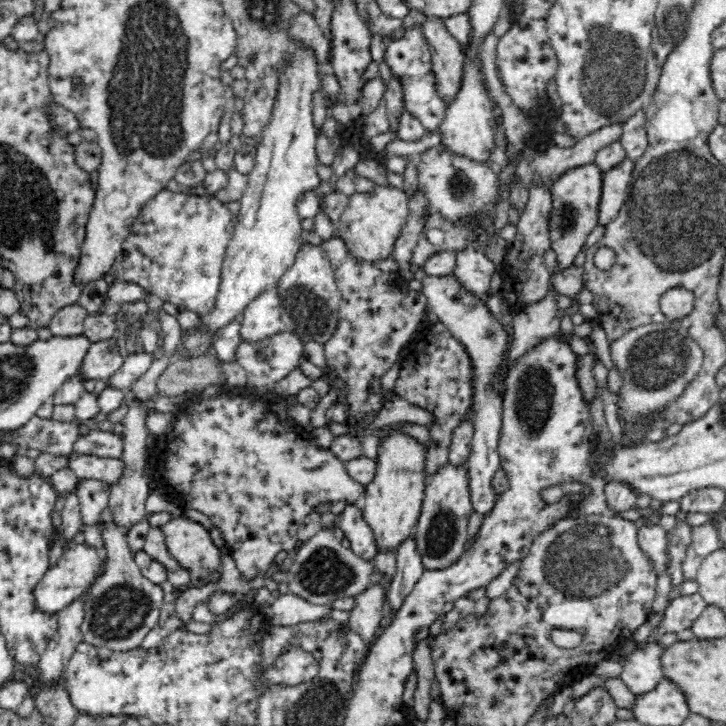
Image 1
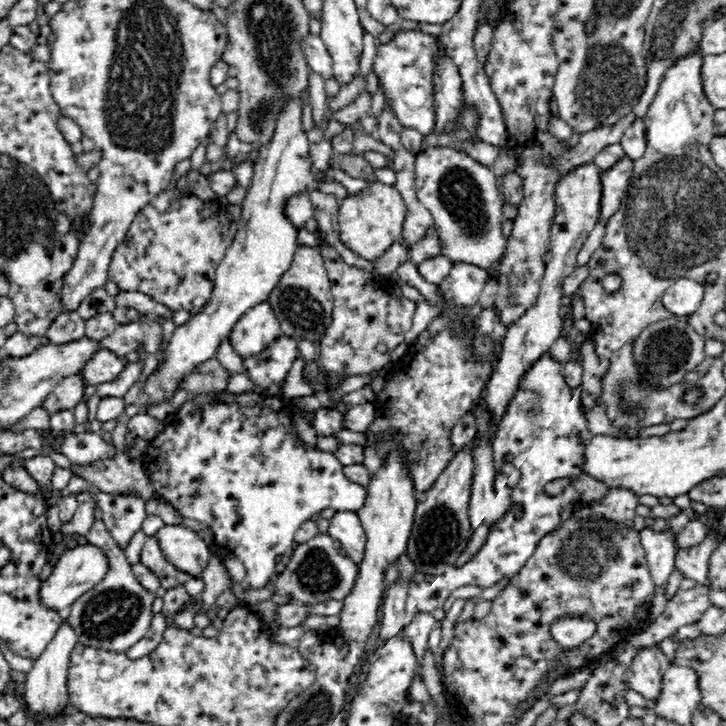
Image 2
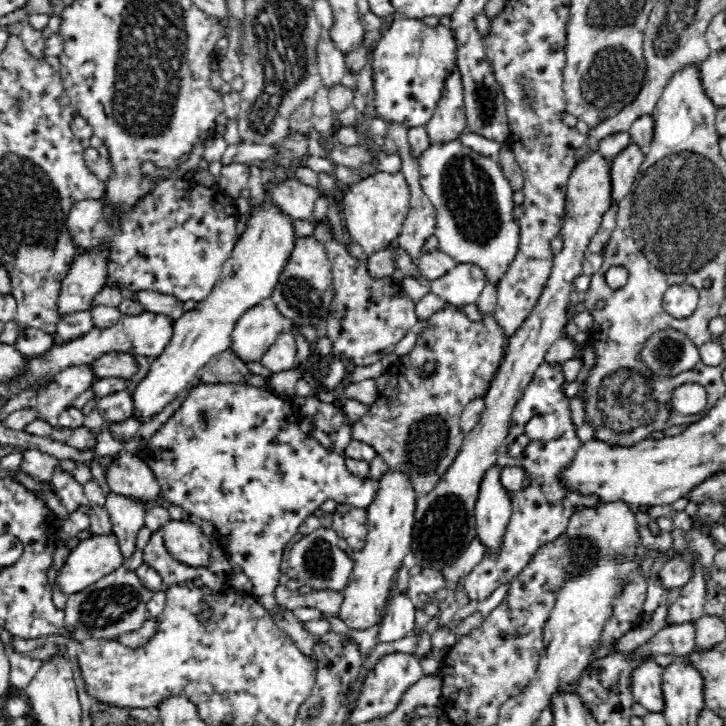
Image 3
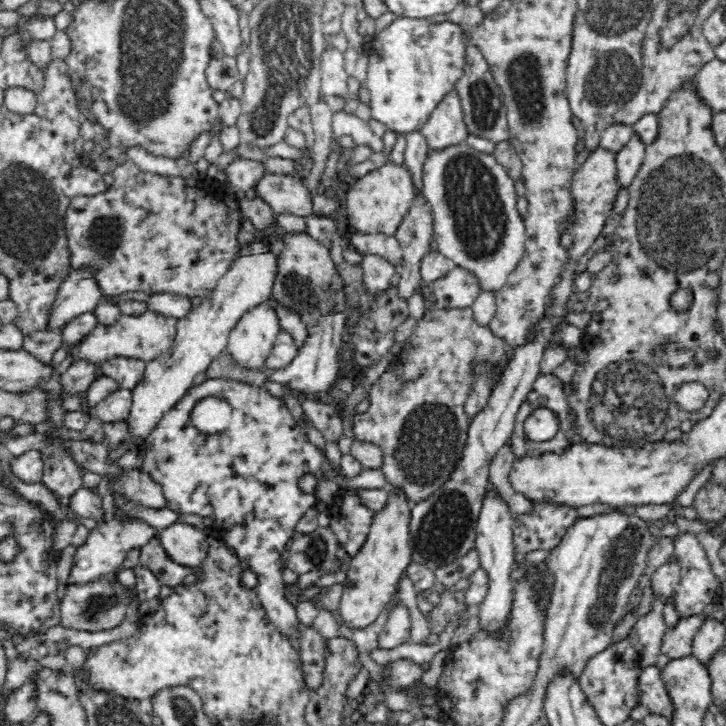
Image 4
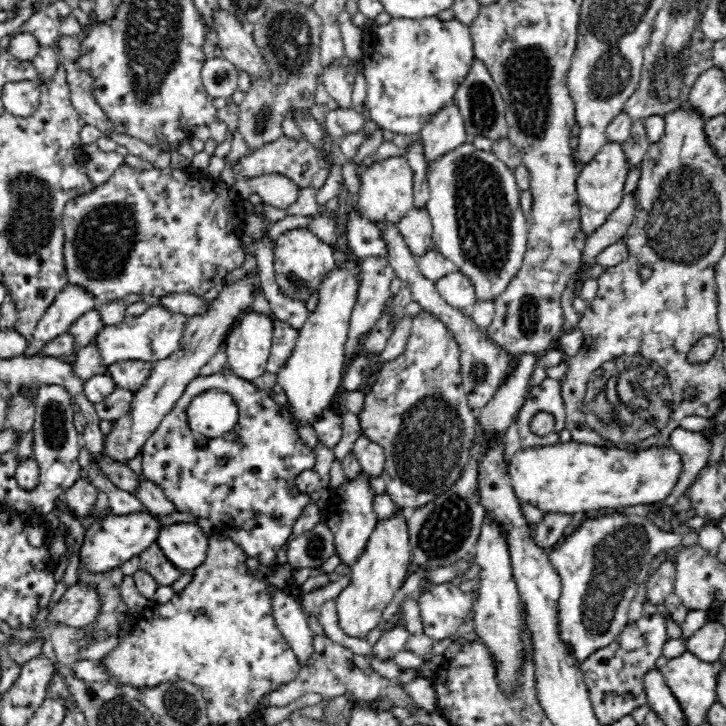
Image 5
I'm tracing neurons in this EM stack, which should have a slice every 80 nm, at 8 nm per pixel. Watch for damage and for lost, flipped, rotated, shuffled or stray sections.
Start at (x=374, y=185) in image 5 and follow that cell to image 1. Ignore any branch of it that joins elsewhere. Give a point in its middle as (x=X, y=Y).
(x=372, y=223)

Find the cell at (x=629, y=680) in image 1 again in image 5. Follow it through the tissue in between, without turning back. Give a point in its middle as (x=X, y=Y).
(x=660, y=699)

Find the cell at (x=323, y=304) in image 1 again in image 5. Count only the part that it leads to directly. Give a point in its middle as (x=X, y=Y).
(x=302, y=260)

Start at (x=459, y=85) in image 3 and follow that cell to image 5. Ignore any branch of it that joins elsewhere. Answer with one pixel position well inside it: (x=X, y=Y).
(x=447, y=131)

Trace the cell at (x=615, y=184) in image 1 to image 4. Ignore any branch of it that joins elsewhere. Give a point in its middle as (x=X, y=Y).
(x=630, y=159)

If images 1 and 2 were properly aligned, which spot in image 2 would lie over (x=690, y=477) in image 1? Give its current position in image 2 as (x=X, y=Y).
(x=694, y=472)

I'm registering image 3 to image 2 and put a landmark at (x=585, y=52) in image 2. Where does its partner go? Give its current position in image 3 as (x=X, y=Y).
(x=589, y=47)

